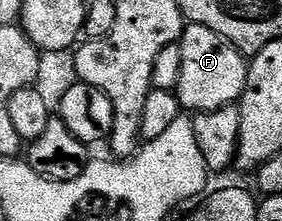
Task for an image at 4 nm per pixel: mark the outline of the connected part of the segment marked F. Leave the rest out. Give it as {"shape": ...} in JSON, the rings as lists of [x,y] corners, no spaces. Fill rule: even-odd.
{"shape":[[[187,25],[182,31],[180,45],[182,68],[176,93],[183,111],[219,110],[225,106],[235,105],[246,93],[247,59],[232,43],[212,32],[212,28]]]}

